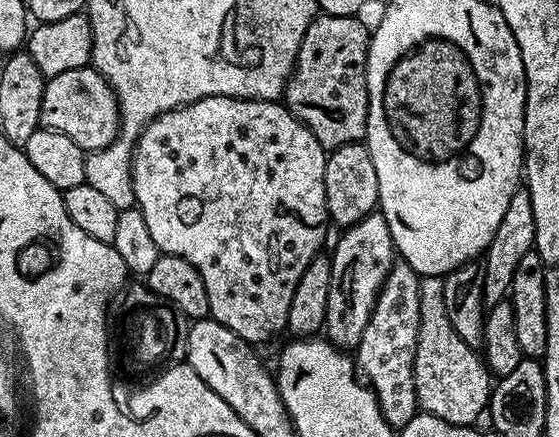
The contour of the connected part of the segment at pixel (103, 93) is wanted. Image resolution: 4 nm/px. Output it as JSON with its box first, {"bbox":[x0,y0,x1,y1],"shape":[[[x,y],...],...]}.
{"bbox":[40,67,120,151],"shape":[[[93,67],[64,71],[64,75],[49,78],[44,87],[40,115],[41,124],[45,128],[60,131],[60,135],[68,135],[68,139],[72,139],[72,143],[76,143],[83,151],[106,149],[120,135],[118,97],[111,85]]]}

